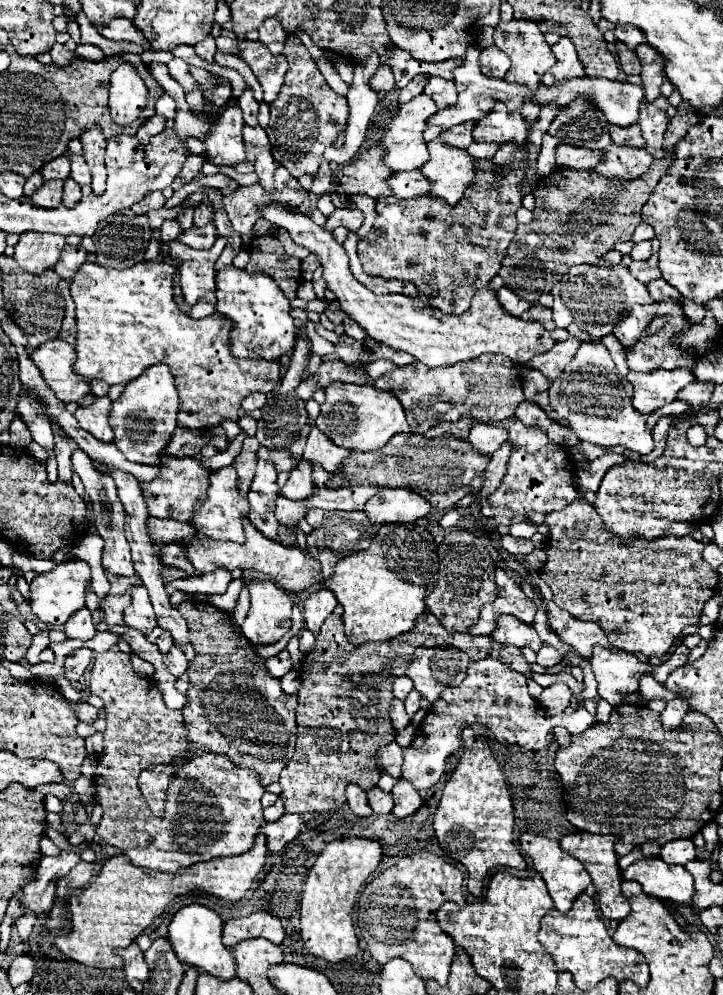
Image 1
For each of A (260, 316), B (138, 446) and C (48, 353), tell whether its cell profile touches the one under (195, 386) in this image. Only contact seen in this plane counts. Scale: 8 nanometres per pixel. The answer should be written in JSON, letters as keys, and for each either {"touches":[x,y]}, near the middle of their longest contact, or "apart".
{"A":{"touches":[230,340]},"B":{"touches":[171,378]},"C":{"touches":[73,365]}}

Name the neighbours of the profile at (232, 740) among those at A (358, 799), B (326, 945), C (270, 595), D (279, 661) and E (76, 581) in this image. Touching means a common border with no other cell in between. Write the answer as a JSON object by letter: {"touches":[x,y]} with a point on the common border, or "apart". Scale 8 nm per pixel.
{"A":"apart","B":"apart","C":{"touches":[246,637]},"D":{"touches":[269,671]},"E":"apart"}

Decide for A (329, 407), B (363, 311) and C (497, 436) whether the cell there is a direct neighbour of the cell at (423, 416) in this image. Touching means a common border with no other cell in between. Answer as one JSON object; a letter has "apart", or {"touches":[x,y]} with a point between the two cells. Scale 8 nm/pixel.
{"A":{"touches":[398,401]},"B":{"touches":[468,360]},"C":{"touches":[485,422]}}

